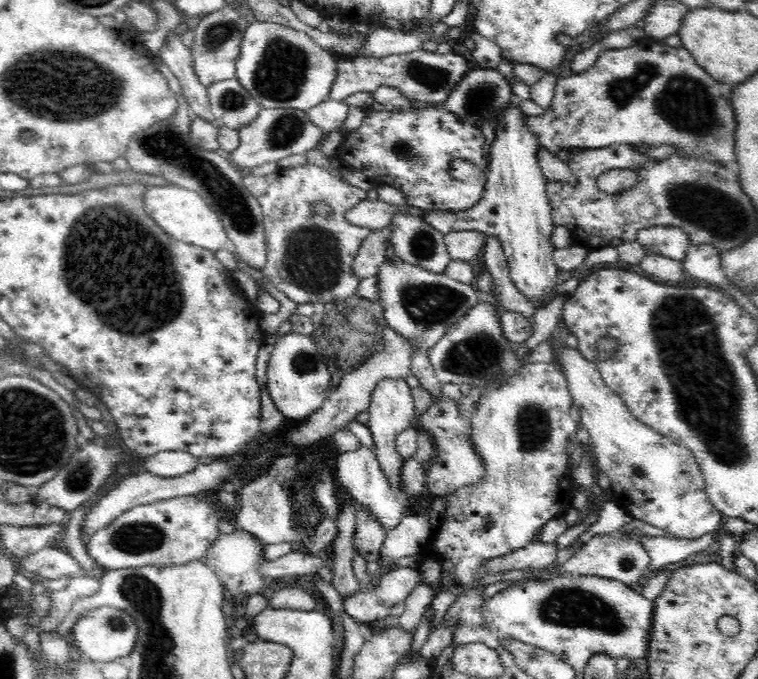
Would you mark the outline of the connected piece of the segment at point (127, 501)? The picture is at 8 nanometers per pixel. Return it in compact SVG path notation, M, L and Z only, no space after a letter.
M233 457L217 459L211 464L198 464L192 472L178 477L155 476L155 474L148 471L134 474L134 476L126 476L114 490L110 490L94 507L87 509L84 513L83 521L81 522L83 540L87 542L89 538L94 536L96 530L108 526L116 516L120 516L120 514L130 510L132 507L152 504L161 500L170 500L177 496L198 495L210 489L218 490L229 481L232 472L234 472L235 466L233 463L236 464L236 460Z

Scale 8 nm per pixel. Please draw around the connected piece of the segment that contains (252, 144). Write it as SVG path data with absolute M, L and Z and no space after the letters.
M261 108L252 122L238 129L238 134L240 144L228 158L243 173L266 162L278 162L292 154L305 154L319 148L324 138L324 130L318 128L305 111L285 108Z

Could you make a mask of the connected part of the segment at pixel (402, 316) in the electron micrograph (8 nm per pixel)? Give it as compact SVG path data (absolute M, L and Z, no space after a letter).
M386 257L376 276L379 299L387 326L413 344L411 372L418 377L420 386L430 393L432 402L440 402L444 396L435 375L434 367L428 359L430 348L446 334L446 330L458 322L468 310L476 306L478 291L470 284L458 282L445 273L435 273L410 264L400 257Z

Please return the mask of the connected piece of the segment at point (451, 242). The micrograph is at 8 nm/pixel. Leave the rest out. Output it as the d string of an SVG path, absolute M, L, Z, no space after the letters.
M462 230L445 234L445 245L452 259L474 260L484 248L488 234L479 230Z

